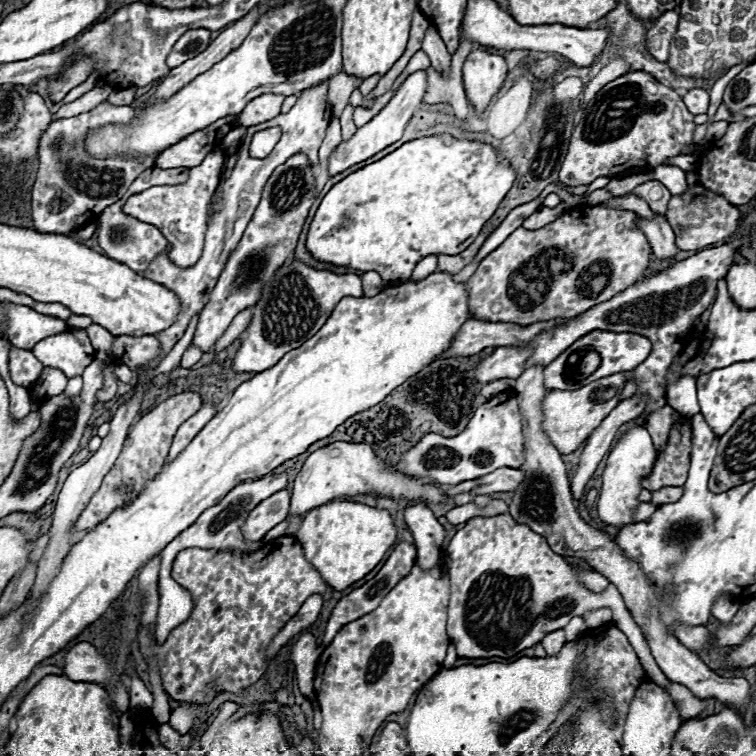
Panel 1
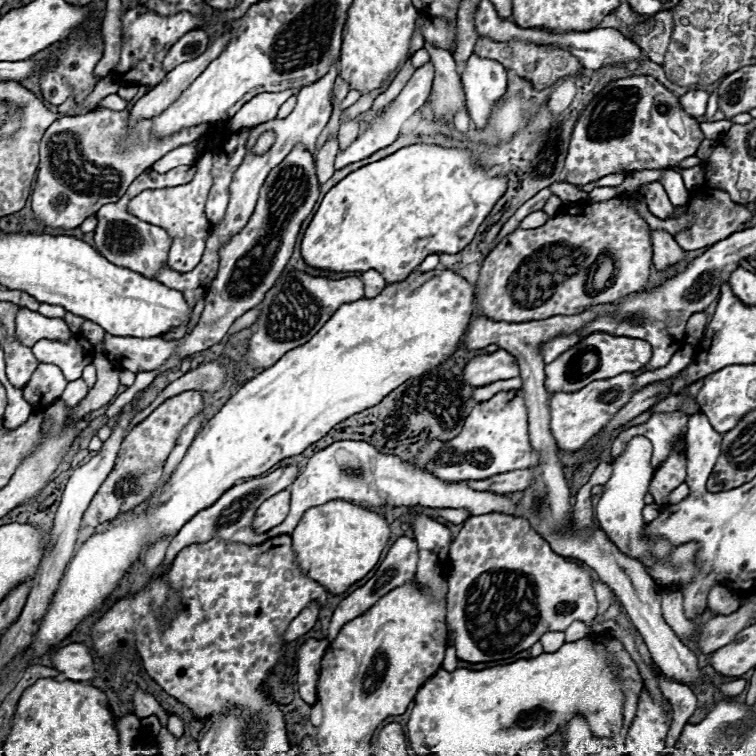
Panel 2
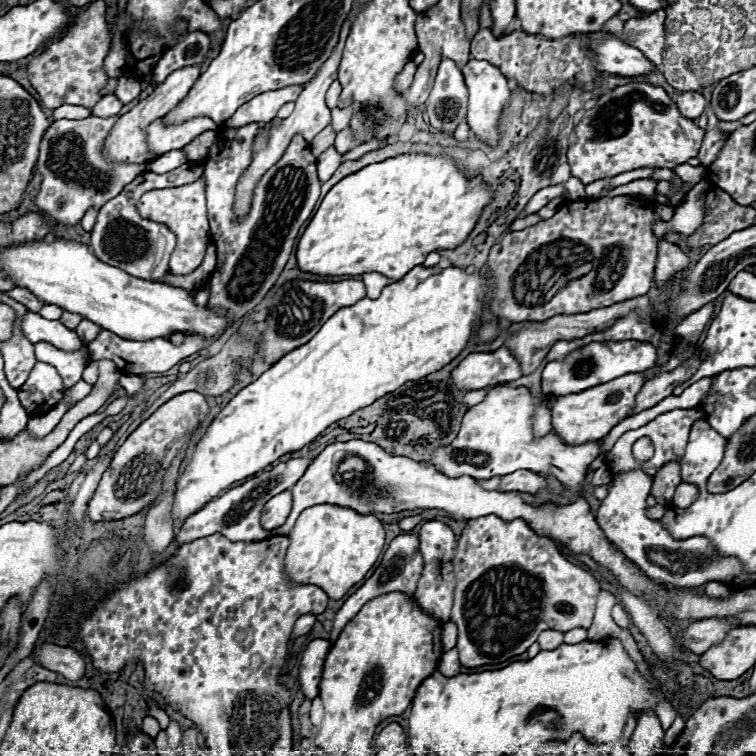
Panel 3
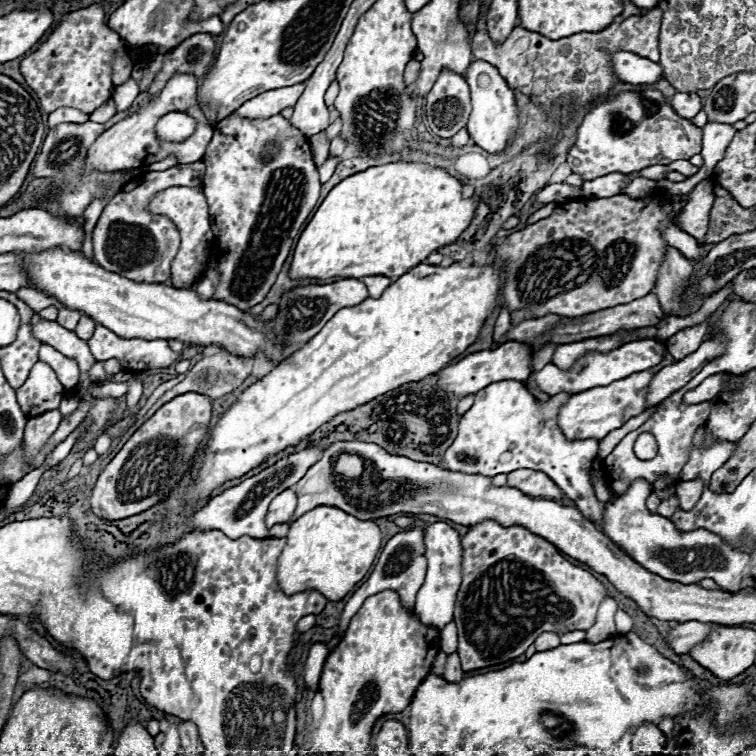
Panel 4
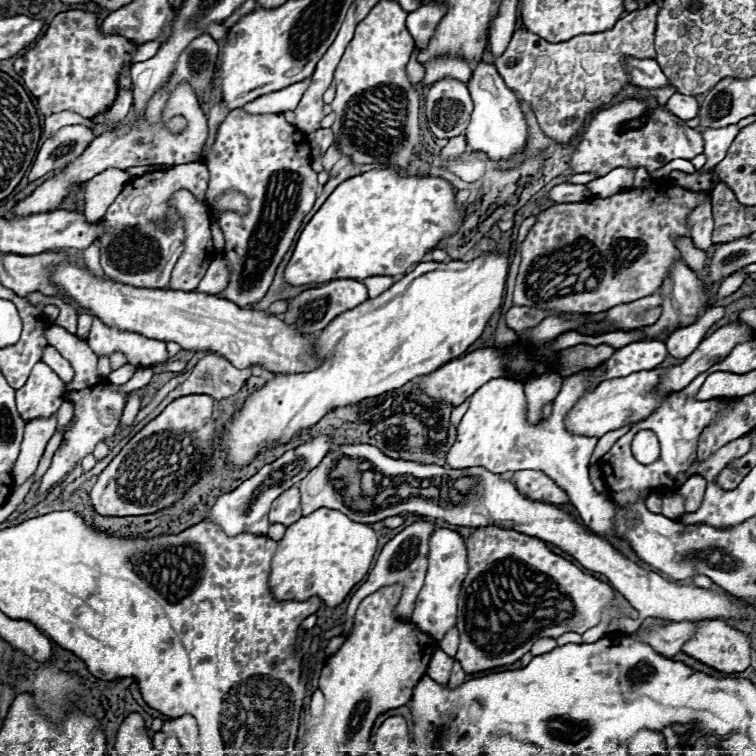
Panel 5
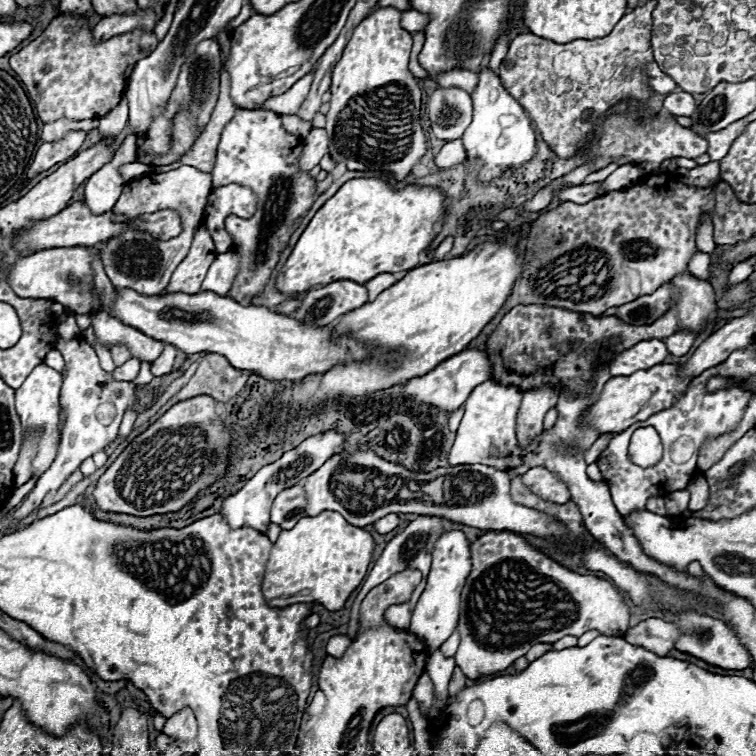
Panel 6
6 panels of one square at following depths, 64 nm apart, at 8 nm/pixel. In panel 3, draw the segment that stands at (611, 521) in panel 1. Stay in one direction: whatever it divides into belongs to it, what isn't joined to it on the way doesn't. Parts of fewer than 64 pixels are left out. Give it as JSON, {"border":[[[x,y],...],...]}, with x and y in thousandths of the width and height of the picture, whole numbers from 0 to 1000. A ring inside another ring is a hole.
{"border":[[[854,577],[844,579],[844,582],[839,585],[839,590],[836,590],[836,601],[839,601],[839,606],[841,606],[841,608],[847,608],[847,611],[860,608],[860,606],[862,606],[862,601],[865,601],[862,582],[860,582],[860,579],[854,579]],[[828,624],[820,632],[812,632],[804,643],[804,656],[788,677],[788,690],[799,701],[802,712],[820,725],[828,738],[847,749],[862,767],[889,775],[926,775],[937,767],[947,767],[963,775],[984,778],[992,772],[992,759],[984,757],[984,749],[974,738],[950,735],[942,725],[942,717],[934,709],[913,709],[907,714],[894,714],[878,698],[876,688],[862,688],[854,683],[854,659],[860,653],[862,632],[852,624]]]}

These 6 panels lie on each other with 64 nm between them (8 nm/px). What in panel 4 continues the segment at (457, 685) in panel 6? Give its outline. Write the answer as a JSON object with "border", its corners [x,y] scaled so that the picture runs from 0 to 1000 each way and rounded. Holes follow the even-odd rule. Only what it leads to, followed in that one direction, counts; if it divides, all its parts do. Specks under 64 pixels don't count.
{"border":[[[595,865],[593,878],[590,878],[590,889],[587,889],[587,899],[603,902],[603,899],[611,899],[611,897],[614,897],[614,886],[608,884],[606,865]]]}

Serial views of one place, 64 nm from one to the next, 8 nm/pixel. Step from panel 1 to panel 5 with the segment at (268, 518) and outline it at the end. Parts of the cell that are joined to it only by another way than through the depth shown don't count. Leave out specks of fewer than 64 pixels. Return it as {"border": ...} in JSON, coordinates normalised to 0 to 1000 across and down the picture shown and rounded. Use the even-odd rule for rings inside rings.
{"border":[[[386,643],[384,648],[373,651],[357,675],[357,690],[360,693],[376,693],[376,696],[386,696],[394,685],[399,685],[397,677],[397,648],[392,643]]]}

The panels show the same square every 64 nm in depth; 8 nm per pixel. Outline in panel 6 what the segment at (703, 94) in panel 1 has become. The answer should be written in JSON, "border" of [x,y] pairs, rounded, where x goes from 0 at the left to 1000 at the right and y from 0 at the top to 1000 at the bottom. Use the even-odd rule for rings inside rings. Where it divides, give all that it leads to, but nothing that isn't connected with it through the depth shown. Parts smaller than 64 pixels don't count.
{"border":[[[892,119],[878,130],[878,143],[894,153],[913,153],[921,143],[921,135],[918,135],[915,124],[902,122],[902,119]]]}

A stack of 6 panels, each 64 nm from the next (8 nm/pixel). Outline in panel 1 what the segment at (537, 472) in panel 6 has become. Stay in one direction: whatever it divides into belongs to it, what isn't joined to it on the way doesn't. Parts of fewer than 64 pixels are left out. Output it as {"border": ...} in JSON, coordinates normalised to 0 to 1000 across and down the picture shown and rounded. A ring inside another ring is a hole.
{"border":[[[661,619],[648,624],[646,630],[632,632],[638,638],[635,646],[622,648],[624,653],[653,653],[653,651],[677,651],[693,638],[693,624],[685,619]]]}

